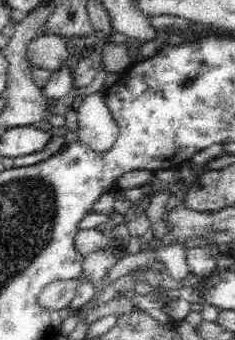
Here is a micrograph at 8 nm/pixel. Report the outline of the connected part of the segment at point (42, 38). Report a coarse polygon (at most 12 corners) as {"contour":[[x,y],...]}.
{"contour":[[39,35],[29,43],[34,67],[54,72],[65,65],[61,36]]}

